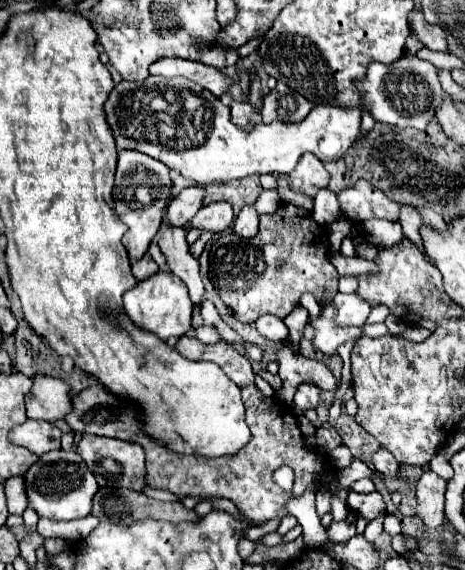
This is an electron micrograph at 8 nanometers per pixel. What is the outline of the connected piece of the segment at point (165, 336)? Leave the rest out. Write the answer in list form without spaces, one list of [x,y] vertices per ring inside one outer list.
[[[159,271],[151,279],[145,279],[127,291],[123,295],[123,307],[135,327],[157,335],[161,341],[181,339],[193,327],[193,303],[187,295],[187,287],[183,287],[183,281],[177,279],[177,275],[165,271]]]

